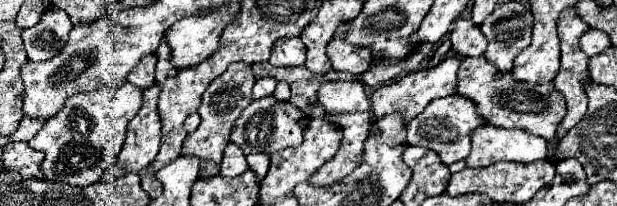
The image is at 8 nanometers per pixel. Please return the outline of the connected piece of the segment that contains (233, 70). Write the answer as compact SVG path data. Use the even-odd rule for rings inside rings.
M244 62L231 64L230 68L222 75L214 78L210 82L210 86L206 88L206 92L202 94L202 104L198 114L202 116L200 126L190 132L182 144L182 154L184 156L196 156L200 160L200 172L198 178L208 178L208 176L216 176L220 174L220 164L222 164L222 152L228 144L230 132L234 122L238 120L240 112L252 102L252 86L254 86L254 74L252 68Z

